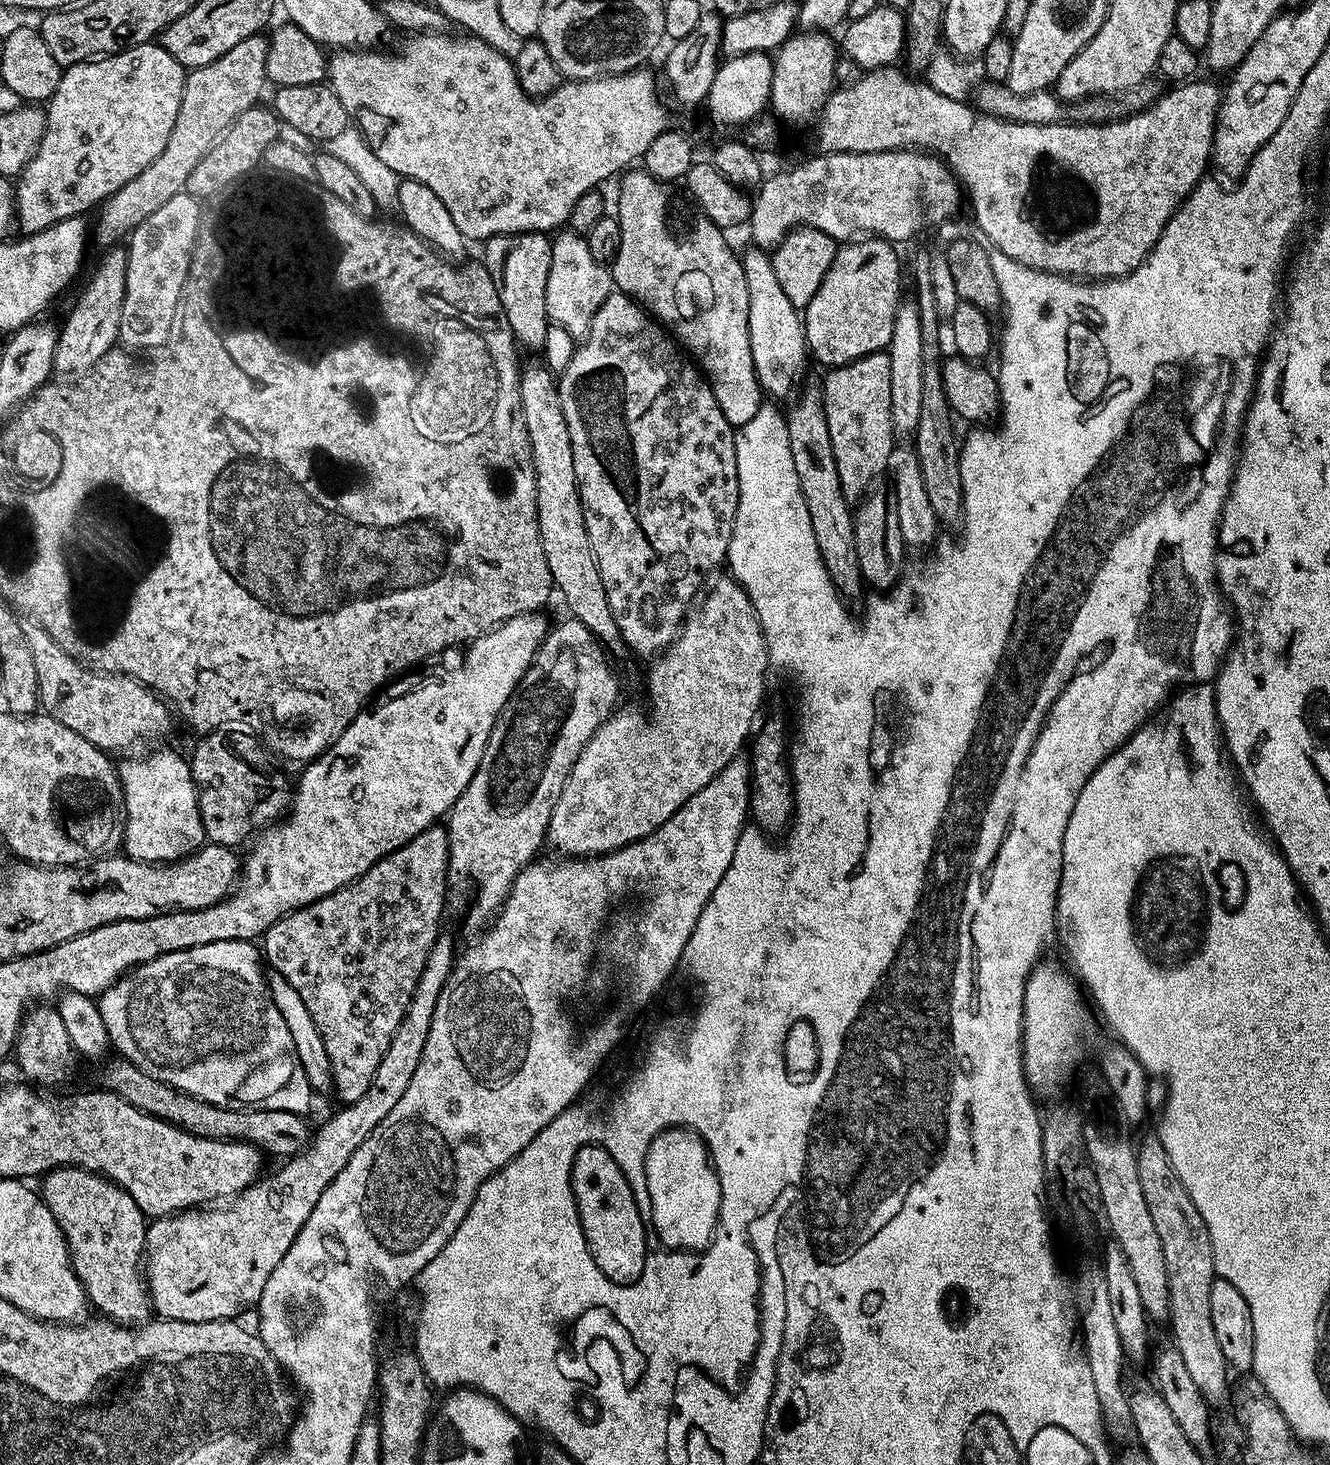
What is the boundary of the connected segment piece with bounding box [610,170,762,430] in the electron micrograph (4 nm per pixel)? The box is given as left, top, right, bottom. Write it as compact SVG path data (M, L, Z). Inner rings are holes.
M643 170L632 171L625 171L622 176L624 181L618 184L618 206L614 215L620 221L620 241L618 242L618 254L613 258L610 265L612 283L619 291L631 296L641 308L651 313L661 325L667 326L671 335L691 353L695 363L702 369L708 383L712 385L714 398L718 398L718 406L722 406L722 414L726 414L726 422L730 422L733 429L739 430L746 422L750 422L750 418L754 418L754 414L758 414L762 403L762 389L754 370L754 358L750 354L750 326L748 325L750 298L746 290L743 263L738 259L737 253L736 256L732 253L732 248L728 245L727 238L724 237L727 236L725 229L714 223L710 217L705 216L702 211L695 207L692 207L693 209L688 208L689 201L687 199L684 201L682 197L676 196L675 190L672 189L675 187L671 183L656 180L649 172Z

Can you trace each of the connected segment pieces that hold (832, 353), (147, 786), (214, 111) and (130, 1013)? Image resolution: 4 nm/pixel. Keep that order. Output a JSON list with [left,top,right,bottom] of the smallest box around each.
[[802,238,902,369],[118,748,205,866],[94,35,269,246],[98,940,314,1113]]

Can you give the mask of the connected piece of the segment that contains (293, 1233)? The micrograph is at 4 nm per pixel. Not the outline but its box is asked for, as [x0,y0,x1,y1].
[146,930,457,1322]

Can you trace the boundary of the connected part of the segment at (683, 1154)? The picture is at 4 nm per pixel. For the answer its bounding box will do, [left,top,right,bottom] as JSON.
[644,1126,721,1251]

